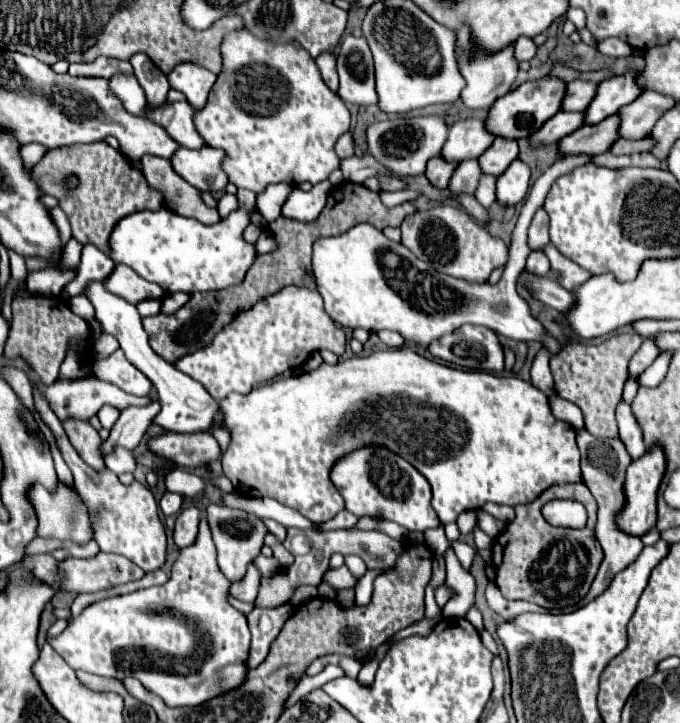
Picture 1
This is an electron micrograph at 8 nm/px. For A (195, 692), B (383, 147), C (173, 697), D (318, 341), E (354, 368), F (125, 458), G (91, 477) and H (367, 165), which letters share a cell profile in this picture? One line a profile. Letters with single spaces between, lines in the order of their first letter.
A C
B
D
E
F
G
H

